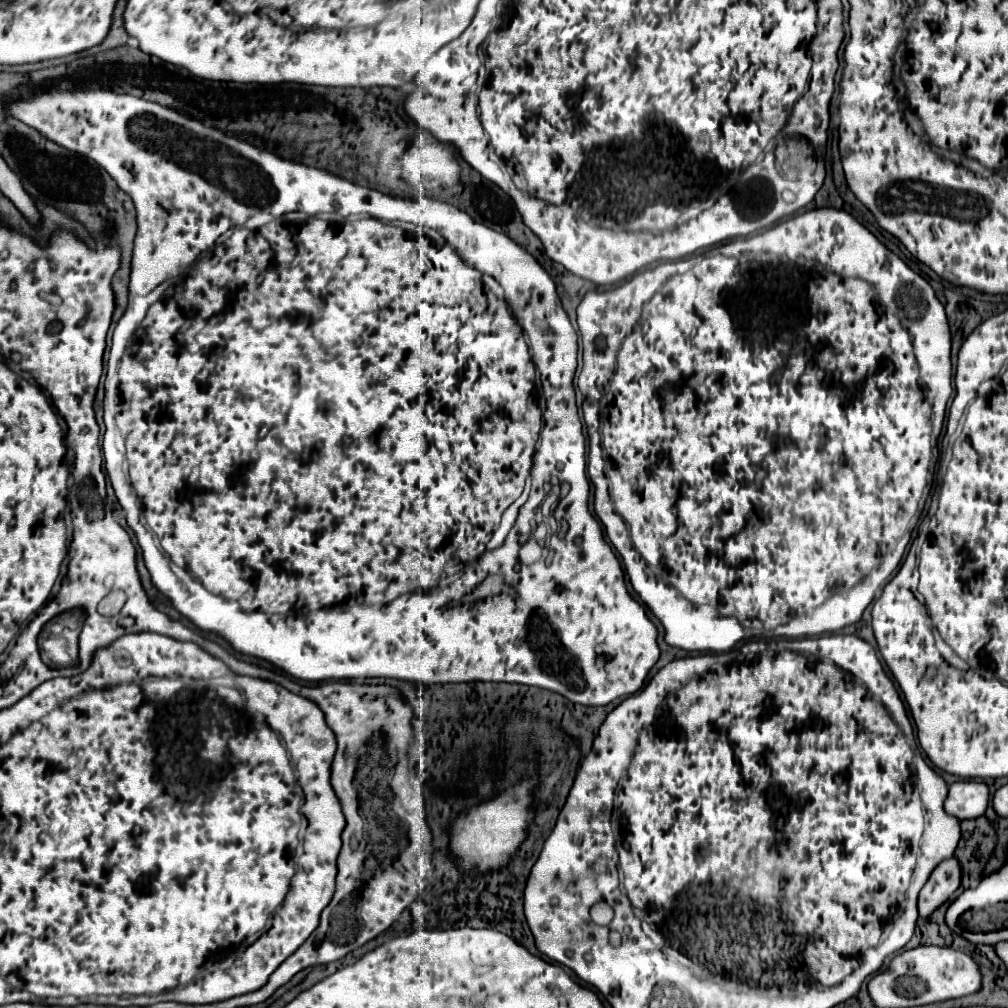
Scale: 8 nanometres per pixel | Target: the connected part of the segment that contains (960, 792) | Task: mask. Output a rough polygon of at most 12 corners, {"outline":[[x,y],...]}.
{"outline":[[954,782],[944,810],[958,820],[978,818],[988,806],[988,786]]}

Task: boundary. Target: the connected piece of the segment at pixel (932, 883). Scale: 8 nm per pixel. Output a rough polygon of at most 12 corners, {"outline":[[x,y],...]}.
{"outline":[[960,864],[936,866],[918,896],[920,916],[930,916],[960,886]]}

